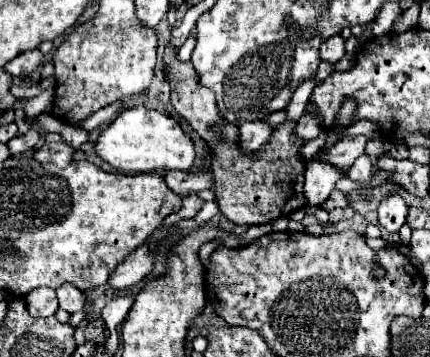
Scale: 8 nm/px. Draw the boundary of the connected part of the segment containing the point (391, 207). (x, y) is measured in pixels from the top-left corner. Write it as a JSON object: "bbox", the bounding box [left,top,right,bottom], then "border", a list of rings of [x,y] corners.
{"bbox":[379,194,409,232],"border":[[[389,194],[379,204],[379,222],[381,222],[381,226],[389,232],[397,232],[407,218],[407,210],[409,208],[399,194]]]}

